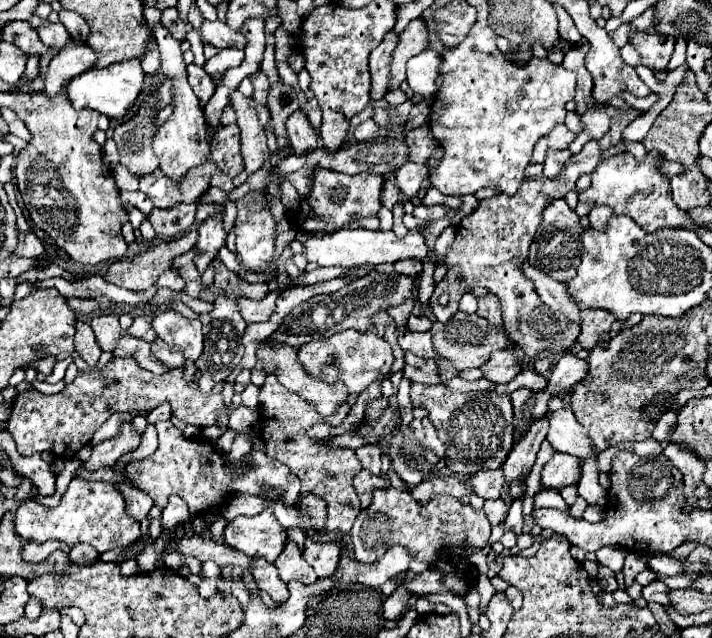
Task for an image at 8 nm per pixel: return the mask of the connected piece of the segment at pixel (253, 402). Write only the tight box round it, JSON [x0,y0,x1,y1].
[240,383,260,409]

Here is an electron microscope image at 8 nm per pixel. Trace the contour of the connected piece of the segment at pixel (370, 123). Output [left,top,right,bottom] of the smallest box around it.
[354,119,380,141]

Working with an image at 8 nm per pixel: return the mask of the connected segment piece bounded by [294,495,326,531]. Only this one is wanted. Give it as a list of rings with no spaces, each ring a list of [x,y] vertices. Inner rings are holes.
[[[300,495],[294,505],[298,505],[298,503],[304,507],[304,511],[308,513],[308,517],[312,519],[312,529],[314,531],[326,529],[326,505],[324,505],[322,497],[316,497],[316,495]]]

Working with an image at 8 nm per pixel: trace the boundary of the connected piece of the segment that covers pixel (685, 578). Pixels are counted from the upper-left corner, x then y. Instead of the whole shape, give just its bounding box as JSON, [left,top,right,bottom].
[656,573,694,589]

